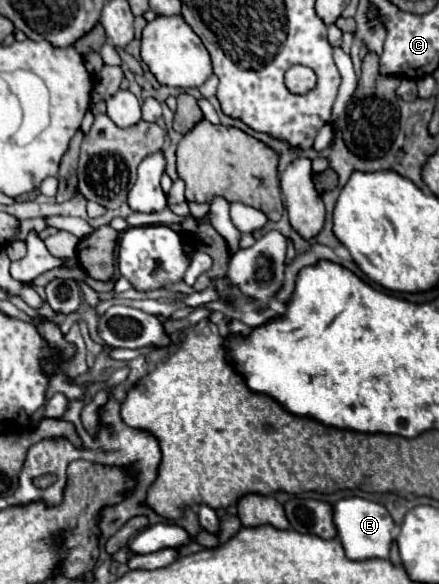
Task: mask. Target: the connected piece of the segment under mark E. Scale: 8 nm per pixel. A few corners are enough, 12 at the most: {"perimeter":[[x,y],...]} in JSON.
{"perimeter":[[366,498],[334,504],[350,560],[388,558],[394,520]]}

